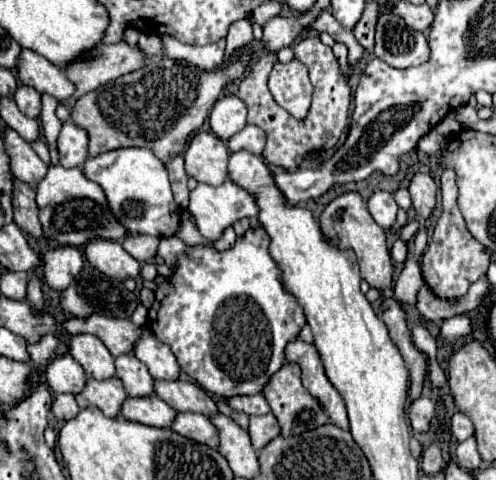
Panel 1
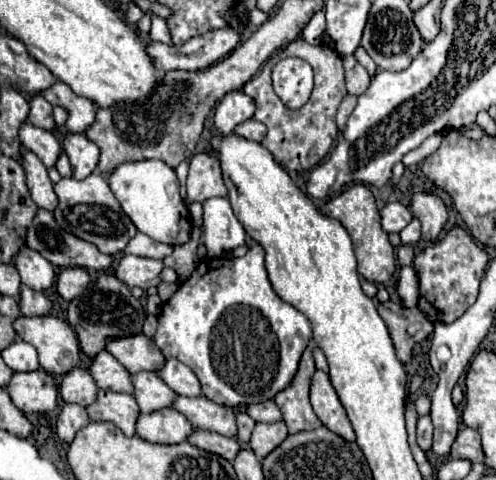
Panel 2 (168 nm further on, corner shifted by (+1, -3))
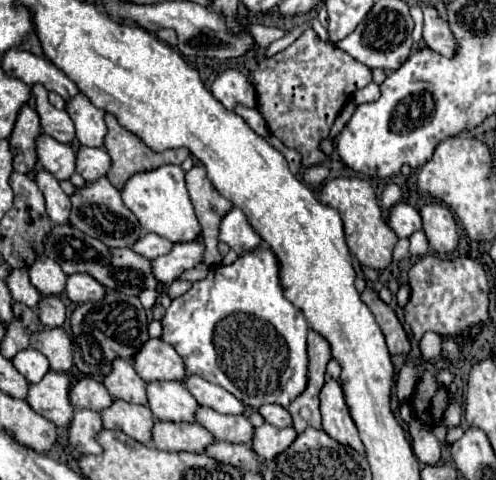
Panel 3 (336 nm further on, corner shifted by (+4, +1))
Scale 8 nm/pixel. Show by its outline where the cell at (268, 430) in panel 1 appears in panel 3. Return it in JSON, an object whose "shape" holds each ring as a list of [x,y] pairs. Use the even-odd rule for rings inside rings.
{"shape":[[[263,424],[255,428],[255,438],[253,438],[253,450],[261,460],[273,460],[279,452],[285,452],[297,432],[293,428],[275,428],[271,424]]]}

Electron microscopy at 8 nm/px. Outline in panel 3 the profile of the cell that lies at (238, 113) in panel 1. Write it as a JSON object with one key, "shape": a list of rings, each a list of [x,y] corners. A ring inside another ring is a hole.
{"shape":[[[227,68],[225,72],[221,72],[211,84],[211,92],[227,110],[233,110],[237,104],[243,104],[247,108],[253,108],[257,104],[255,86],[245,74],[235,68]]]}

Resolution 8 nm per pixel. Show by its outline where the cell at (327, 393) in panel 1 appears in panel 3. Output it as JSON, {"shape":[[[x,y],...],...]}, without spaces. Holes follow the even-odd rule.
{"shape":[[[327,380],[321,390],[321,416],[323,430],[343,446],[351,446],[357,452],[365,452],[363,442],[359,440],[357,426],[349,414],[345,394],[337,380]]]}

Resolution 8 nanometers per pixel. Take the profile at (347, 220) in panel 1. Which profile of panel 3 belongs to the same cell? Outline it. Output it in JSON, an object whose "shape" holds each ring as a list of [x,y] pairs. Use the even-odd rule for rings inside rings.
{"shape":[[[333,178],[323,186],[319,198],[323,204],[339,210],[341,220],[343,220],[343,228],[345,228],[345,240],[347,240],[347,246],[353,252],[353,256],[363,266],[369,266],[375,270],[387,268],[391,262],[393,248],[399,238],[389,228],[389,224],[383,222],[381,208],[377,204],[377,196],[375,196],[371,184],[361,178]]]}

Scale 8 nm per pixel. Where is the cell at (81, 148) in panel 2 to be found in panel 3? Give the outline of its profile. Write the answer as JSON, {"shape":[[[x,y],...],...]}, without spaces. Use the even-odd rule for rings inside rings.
{"shape":[[[81,146],[77,152],[77,172],[87,180],[95,182],[105,176],[111,168],[111,156],[103,148],[87,148]]]}

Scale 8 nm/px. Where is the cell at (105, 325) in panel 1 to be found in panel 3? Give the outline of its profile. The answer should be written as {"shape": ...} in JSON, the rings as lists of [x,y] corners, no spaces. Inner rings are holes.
{"shape":[[[149,340],[135,354],[133,366],[145,382],[183,382],[189,376],[183,358],[163,340]]]}

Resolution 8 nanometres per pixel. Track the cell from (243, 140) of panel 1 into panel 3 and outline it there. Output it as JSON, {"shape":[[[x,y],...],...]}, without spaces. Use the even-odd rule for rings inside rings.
{"shape":[[[237,104],[235,106],[235,112],[249,124],[249,128],[255,132],[255,134],[259,134],[259,136],[263,136],[263,138],[267,138],[267,126],[265,126],[265,120],[263,120],[263,116],[259,114],[259,110],[257,108],[243,108],[241,104]]]}

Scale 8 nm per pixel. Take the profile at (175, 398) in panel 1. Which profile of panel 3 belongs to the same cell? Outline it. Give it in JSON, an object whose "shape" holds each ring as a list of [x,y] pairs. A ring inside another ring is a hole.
{"shape":[[[199,406],[195,418],[217,440],[223,440],[229,444],[249,444],[253,440],[255,428],[247,416],[225,416],[207,406]]]}

